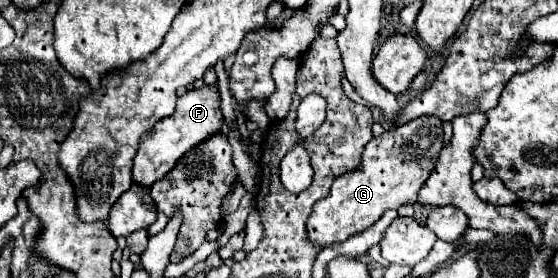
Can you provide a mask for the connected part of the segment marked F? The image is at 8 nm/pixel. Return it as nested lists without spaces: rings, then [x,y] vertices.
[[[202,86],[186,92],[176,102],[176,112],[164,120],[160,120],[152,132],[140,138],[140,148],[134,158],[134,182],[152,186],[156,180],[162,180],[178,160],[198,144],[206,142],[210,136],[218,134],[222,128],[224,116],[220,110],[220,92],[218,86]]]

